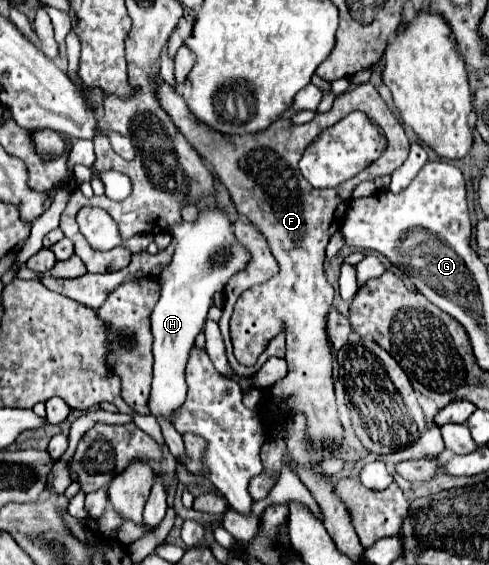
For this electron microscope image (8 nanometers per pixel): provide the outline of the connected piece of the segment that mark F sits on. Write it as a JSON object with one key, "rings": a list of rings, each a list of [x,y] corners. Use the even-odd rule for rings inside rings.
{"rings":[[[158,74],[150,76],[150,82],[156,92],[156,100],[166,110],[166,114],[174,120],[174,126],[186,136],[188,144],[204,158],[206,164],[214,170],[220,182],[228,188],[230,198],[240,216],[246,216],[266,238],[274,258],[280,264],[280,274],[272,280],[248,288],[236,302],[234,314],[230,320],[232,330],[254,330],[254,332],[284,332],[286,336],[285,360],[288,365],[287,375],[276,382],[269,389],[270,402],[276,404],[276,416],[264,414],[262,418],[268,420],[266,430],[272,432],[280,422],[286,421],[288,416],[300,412],[306,418],[306,432],[308,442],[312,448],[322,448],[324,458],[330,458],[334,448],[340,450],[342,446],[342,426],[338,418],[338,404],[334,396],[334,378],[332,378],[332,354],[330,342],[326,336],[326,316],[332,306],[334,288],[324,276],[324,250],[332,232],[338,230],[344,212],[350,204],[352,190],[356,184],[364,180],[374,180],[376,176],[392,174],[396,168],[404,164],[410,152],[410,140],[406,130],[394,116],[394,112],[386,106],[378,90],[366,82],[356,86],[354,90],[338,96],[334,106],[326,114],[316,114],[316,118],[308,124],[292,124],[290,118],[282,118],[264,132],[254,136],[242,136],[236,140],[226,140],[226,136],[212,132],[208,126],[198,122],[182,96]],[[360,110],[372,122],[376,122],[388,140],[386,152],[364,172],[354,176],[350,182],[338,188],[316,190],[304,178],[300,178],[298,160],[304,148],[324,130],[330,128],[334,122],[342,120],[350,112]],[[284,402],[282,408],[278,404]]]}

